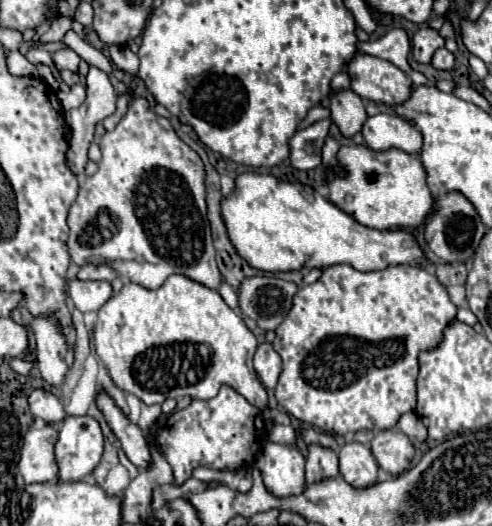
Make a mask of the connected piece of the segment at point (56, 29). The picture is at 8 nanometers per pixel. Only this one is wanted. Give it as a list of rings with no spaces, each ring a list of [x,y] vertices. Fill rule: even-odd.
[[[59,16],[51,24],[50,31],[43,34],[40,39],[42,42],[60,42],[70,29],[72,29],[72,19]]]

